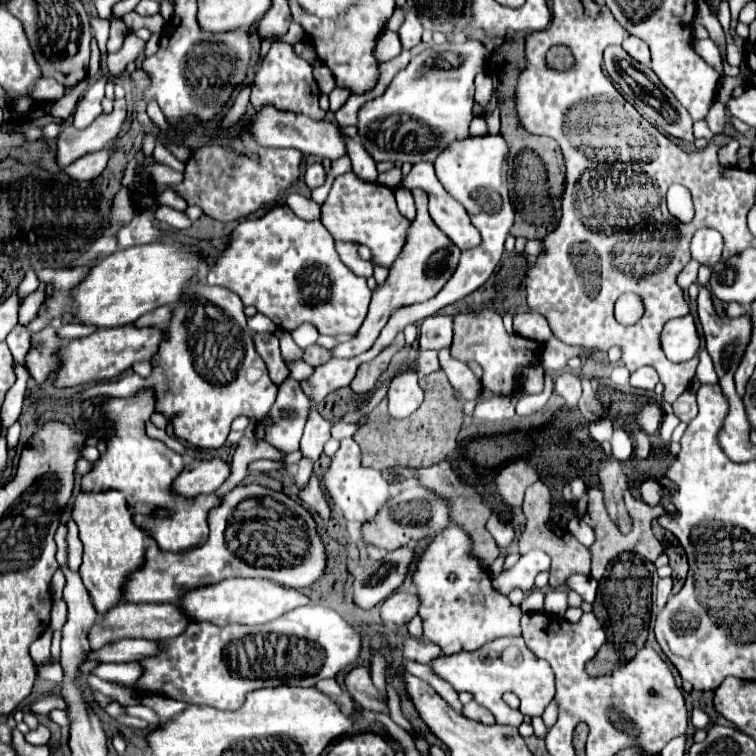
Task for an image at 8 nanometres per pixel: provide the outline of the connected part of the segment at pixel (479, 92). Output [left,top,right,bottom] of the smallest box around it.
[475,73,493,107]

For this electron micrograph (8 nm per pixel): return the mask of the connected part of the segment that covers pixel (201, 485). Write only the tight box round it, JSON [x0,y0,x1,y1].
[171,457,229,497]

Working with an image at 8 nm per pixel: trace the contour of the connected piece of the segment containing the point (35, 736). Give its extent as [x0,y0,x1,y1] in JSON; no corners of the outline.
[25,723,51,745]

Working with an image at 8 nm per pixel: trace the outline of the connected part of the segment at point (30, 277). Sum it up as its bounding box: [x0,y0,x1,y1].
[19,270,39,299]

